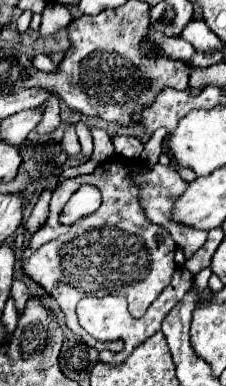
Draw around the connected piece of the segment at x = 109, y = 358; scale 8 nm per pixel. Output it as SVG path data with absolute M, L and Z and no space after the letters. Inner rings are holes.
M179 266L171 278L171 284L159 294L159 298L151 304L151 308L147 310L147 314L139 320L133 320L128 311L128 304L125 298L107 296L107 298L83 298L77 304L77 316L81 327L92 337L97 340L113 340L113 338L121 338L125 342L125 348L121 352L109 352L109 350L101 350L99 358L103 362L109 364L119 364L123 362L141 342L145 342L149 336L157 334L161 330L161 322L165 320L165 316L173 310L173 306L185 296L187 288L191 286L191 272L185 266Z

